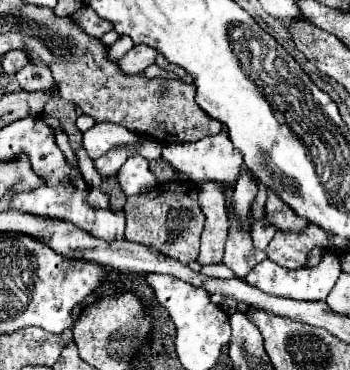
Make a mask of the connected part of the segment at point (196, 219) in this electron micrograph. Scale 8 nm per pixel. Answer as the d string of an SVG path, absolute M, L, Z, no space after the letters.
M166 183L158 185L150 193L128 197L126 205L126 239L154 247L164 255L190 265L198 257L200 233L204 227L204 213L198 205L198 187L192 183Z

